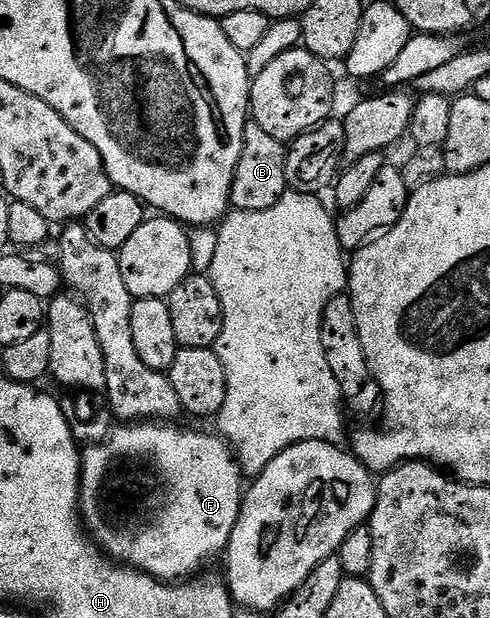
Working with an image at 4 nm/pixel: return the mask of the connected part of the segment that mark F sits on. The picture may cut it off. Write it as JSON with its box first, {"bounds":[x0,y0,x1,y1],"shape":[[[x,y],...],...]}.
{"bounds":[79,420,245,584],"shape":[[[148,420],[112,429],[102,442],[82,451],[83,471],[79,477],[81,521],[99,549],[116,563],[134,566],[168,584],[198,575],[202,566],[226,551],[245,493],[243,469],[218,433],[202,434],[175,425],[179,424]]]}

